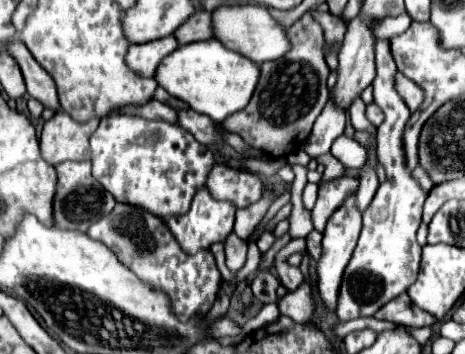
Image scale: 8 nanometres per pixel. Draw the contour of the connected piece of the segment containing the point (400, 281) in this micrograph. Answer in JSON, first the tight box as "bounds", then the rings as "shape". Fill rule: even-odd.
{"bounds":[336,39,426,320],"shape":[[[376,39],[375,46],[376,78],[374,78],[374,102],[384,112],[384,122],[378,126],[378,160],[386,170],[388,182],[380,184],[374,200],[362,212],[364,224],[360,232],[358,246],[344,270],[342,284],[338,290],[336,314],[340,320],[354,320],[360,316],[374,316],[386,302],[406,292],[418,276],[422,246],[416,242],[416,230],[422,222],[422,204],[426,194],[412,180],[402,152],[402,130],[408,122],[410,110],[404,100],[394,90],[396,64],[391,53],[390,43]]]}

